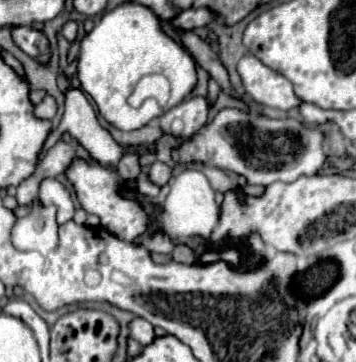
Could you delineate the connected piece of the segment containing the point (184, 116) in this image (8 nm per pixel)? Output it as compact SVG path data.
M201 96L187 98L159 118L159 128L161 132L171 134L175 138L189 138L205 126L207 110L209 106L205 98Z

